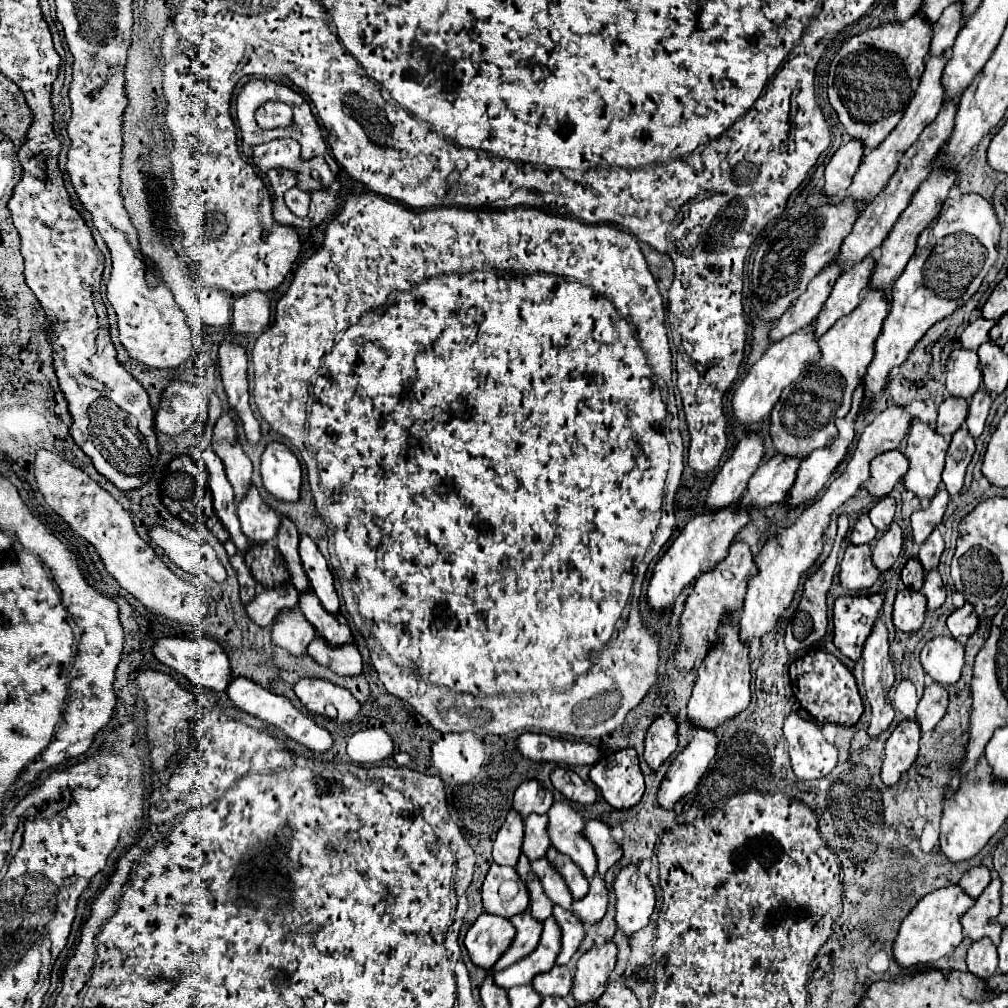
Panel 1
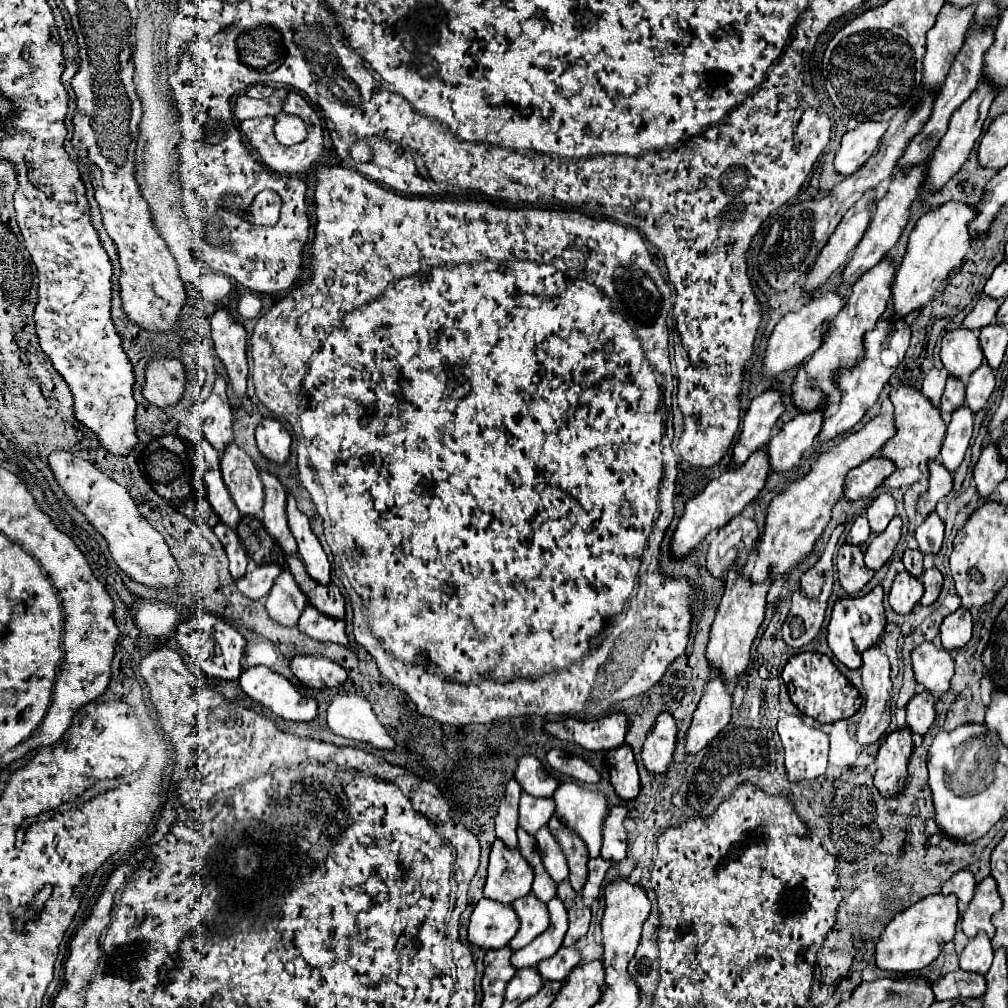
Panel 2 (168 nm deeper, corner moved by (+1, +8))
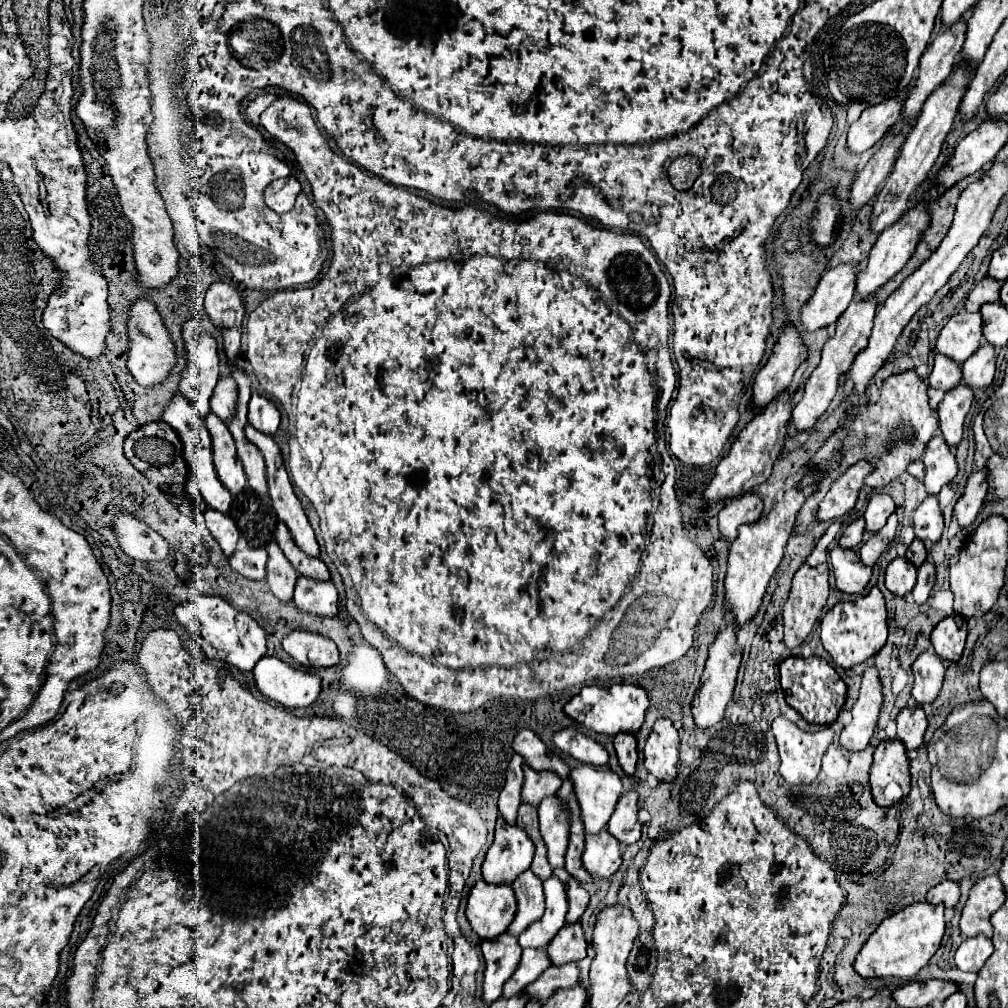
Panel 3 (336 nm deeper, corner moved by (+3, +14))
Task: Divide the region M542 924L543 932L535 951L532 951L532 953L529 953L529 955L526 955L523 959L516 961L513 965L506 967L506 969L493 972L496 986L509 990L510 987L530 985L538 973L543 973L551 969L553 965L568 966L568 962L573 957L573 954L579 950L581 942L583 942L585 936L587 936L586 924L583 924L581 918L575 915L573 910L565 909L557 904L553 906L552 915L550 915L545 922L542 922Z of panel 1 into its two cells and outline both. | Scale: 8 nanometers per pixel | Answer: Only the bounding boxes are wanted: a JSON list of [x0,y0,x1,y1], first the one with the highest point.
[[552,904,587,966],[493,914,562,990]]

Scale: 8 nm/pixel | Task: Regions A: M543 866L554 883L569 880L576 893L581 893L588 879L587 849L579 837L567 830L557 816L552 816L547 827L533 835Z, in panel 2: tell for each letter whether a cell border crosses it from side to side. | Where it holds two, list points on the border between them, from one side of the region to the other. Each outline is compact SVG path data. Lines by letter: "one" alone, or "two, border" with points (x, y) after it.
A: two, border (547, 825), (550, 834), (555, 839), (565, 858), (569, 879)

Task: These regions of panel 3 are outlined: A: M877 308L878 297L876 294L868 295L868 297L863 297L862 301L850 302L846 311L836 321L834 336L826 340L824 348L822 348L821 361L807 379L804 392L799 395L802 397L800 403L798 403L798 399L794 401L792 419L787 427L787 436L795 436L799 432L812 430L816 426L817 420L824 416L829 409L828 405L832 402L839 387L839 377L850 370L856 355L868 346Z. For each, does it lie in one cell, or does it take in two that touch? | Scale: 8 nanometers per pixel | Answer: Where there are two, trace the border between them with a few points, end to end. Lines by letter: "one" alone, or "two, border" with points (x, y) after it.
A: one

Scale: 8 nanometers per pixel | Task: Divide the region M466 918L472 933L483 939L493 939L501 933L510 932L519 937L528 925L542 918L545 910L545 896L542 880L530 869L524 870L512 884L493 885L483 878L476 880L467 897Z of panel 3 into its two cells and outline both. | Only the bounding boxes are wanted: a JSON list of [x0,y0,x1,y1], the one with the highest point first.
[[507,869,545,937],[466,878,517,939]]

